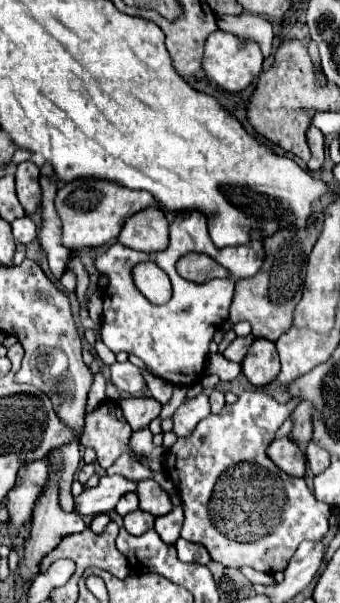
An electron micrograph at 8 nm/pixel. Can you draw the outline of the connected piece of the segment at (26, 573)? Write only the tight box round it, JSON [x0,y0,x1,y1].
[19,479,85,581]

